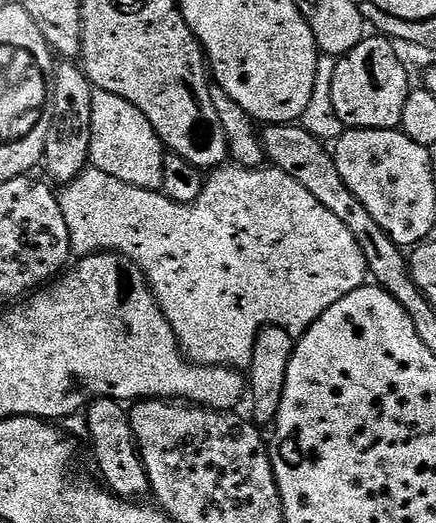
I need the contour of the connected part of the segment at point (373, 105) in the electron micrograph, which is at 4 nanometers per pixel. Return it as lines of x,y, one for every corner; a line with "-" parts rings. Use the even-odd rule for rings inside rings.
386,36
364,37
348,54
337,61
333,74
333,105
344,127
353,130
393,130
401,127
401,112
405,112
405,100
412,92
413,83
407,79
407,70
399,59
396,43

